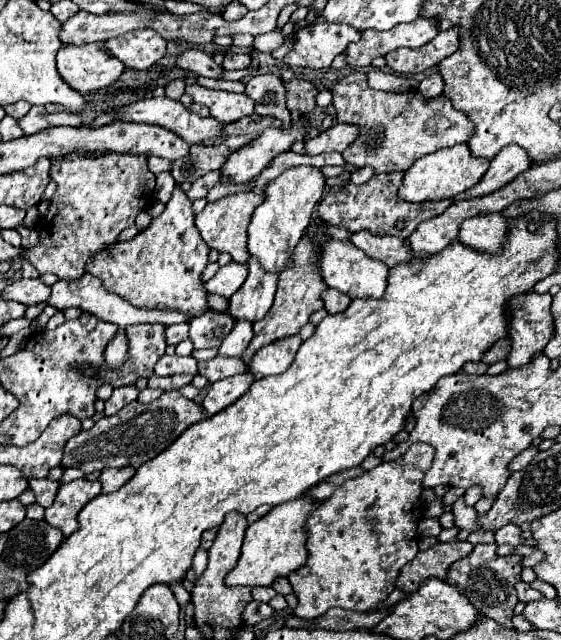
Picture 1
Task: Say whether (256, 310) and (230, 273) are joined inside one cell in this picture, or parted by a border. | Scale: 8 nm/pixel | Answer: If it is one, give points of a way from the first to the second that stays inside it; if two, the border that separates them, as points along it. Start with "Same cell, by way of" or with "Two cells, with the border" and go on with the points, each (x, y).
Two cells, with the border (229, 299), (235, 295), (235, 292), (241, 288), (243, 282), (247, 279), (249, 273), (248, 263)

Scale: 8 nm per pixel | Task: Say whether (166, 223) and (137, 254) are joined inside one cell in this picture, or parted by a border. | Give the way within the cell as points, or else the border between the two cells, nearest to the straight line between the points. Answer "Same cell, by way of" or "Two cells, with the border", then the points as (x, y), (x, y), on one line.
Same cell, by way of (135, 252)

